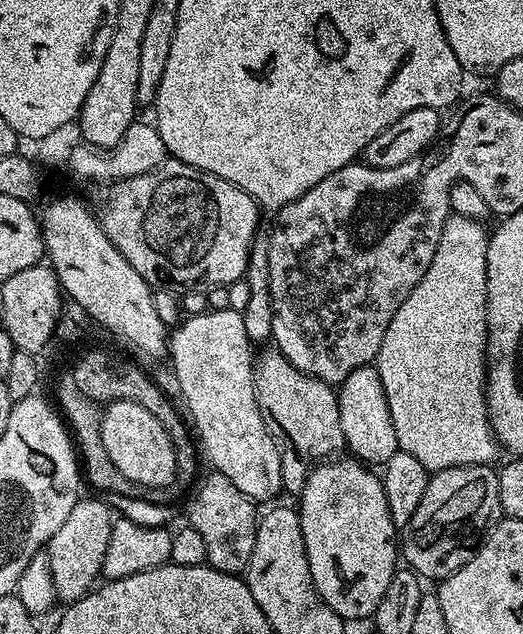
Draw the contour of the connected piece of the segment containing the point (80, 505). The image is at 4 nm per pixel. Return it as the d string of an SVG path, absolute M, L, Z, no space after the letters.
M80 498L72 506L72 514L60 525L60 530L52 534L49 544L44 549L47 564L51 570L55 594L63 605L69 606L86 595L95 587L96 581L102 576L104 554L108 554L108 538L112 534L115 517L110 516L110 508L105 499L86 500Z

